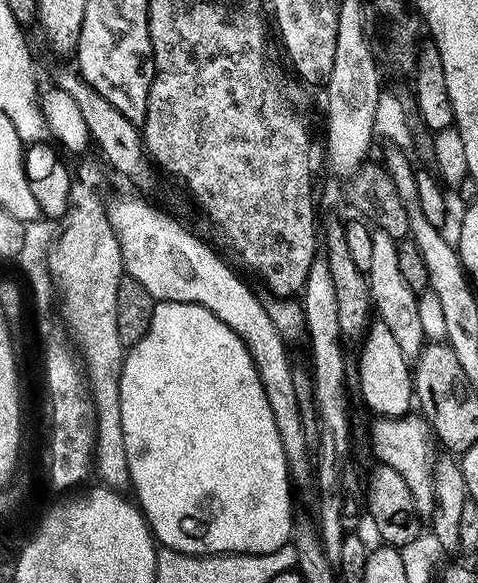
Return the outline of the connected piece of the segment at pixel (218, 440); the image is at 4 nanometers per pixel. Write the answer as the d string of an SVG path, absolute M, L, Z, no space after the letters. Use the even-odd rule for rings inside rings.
M162 301L154 304L151 327L147 331L147 335L143 335L143 339L139 339L139 343L132 346L132 348L126 352L125 362L121 368L121 386L119 387L119 395L121 396L123 443L127 447L129 483L132 492L137 492L137 497L135 496L136 504L139 506L145 520L149 522L149 527L154 538L156 538L164 548L174 549L180 553L190 553L192 557L215 557L222 553L270 553L279 547L290 544L293 535L293 518L295 516L295 510L293 510L293 497L289 494L289 489L291 490L291 482L289 480L289 472L287 471L287 463L285 462L283 443L279 439L279 427L275 427L275 415L271 415L271 403L267 403L265 388L259 379L257 368L249 354L249 349L243 343L243 339L239 339L239 335L235 331L231 331L231 327L227 327L227 323L223 323L215 315L211 315L211 311L207 307L199 307L198 305L192 305L191 303L179 303L178 301Z

